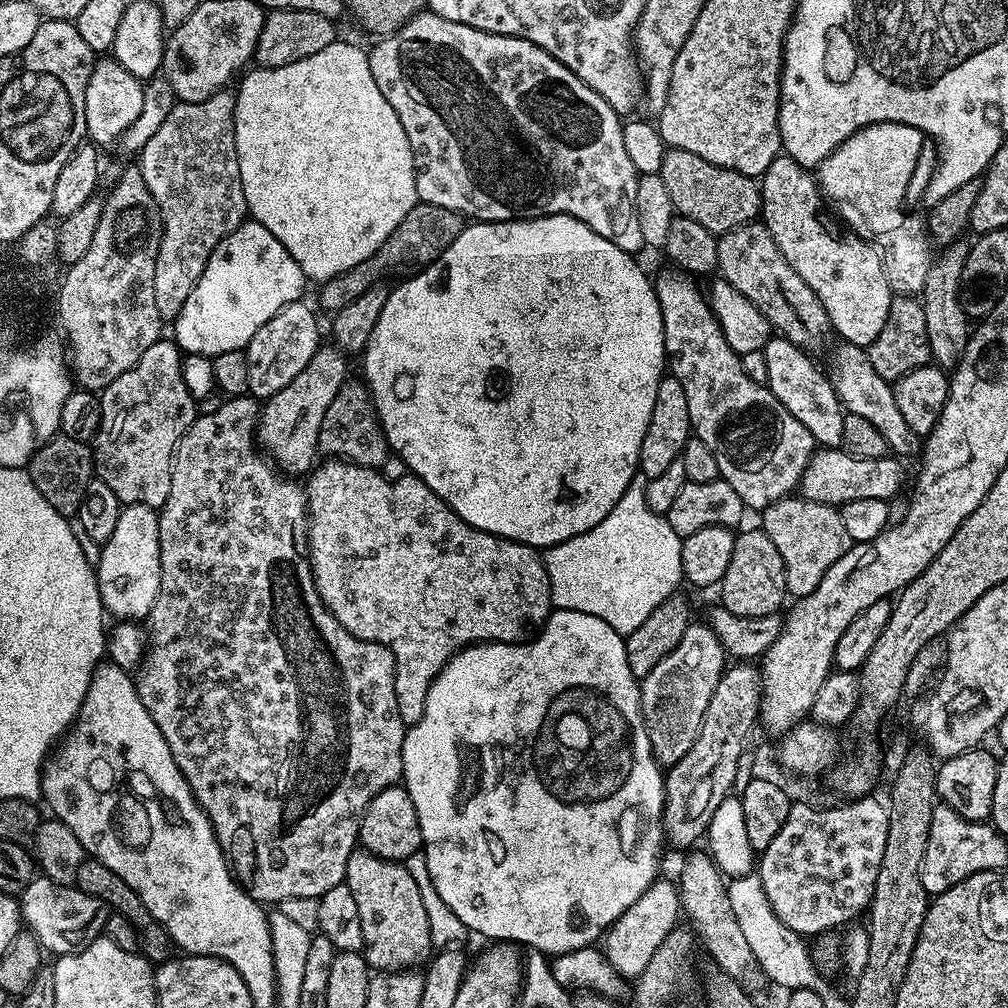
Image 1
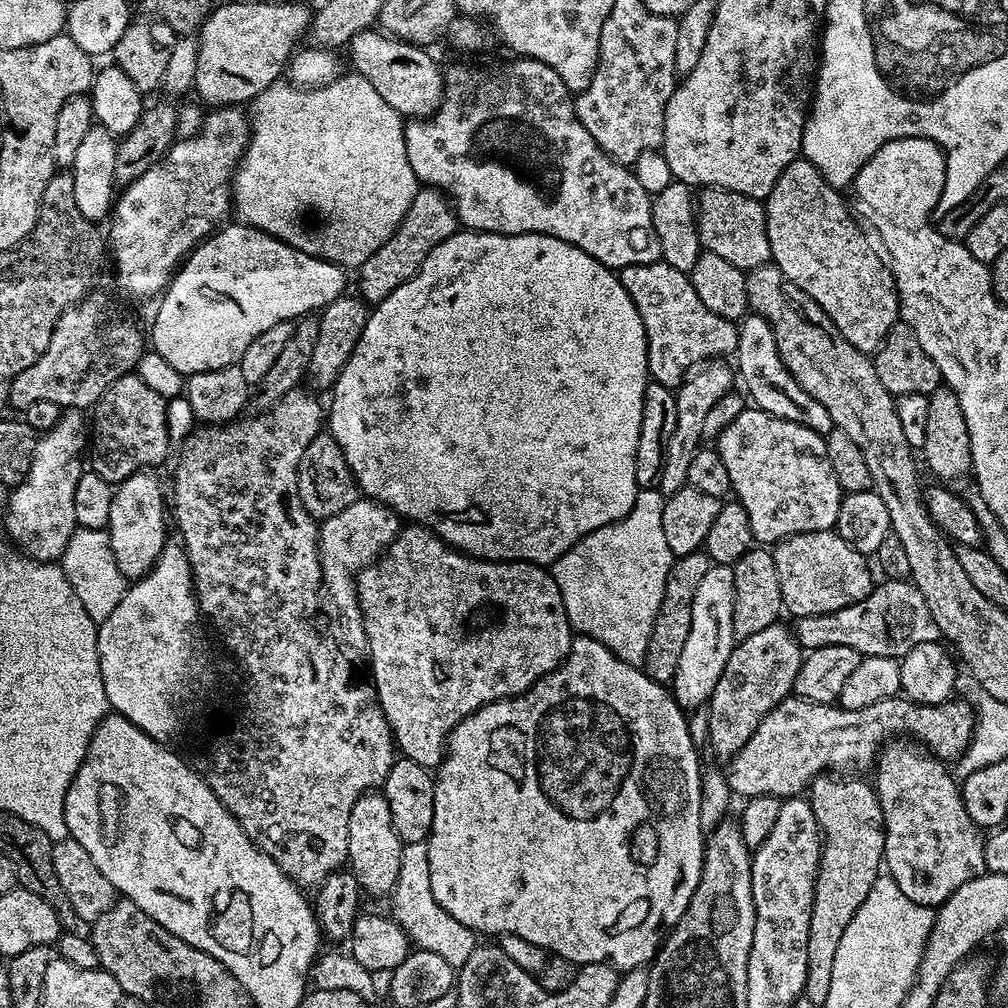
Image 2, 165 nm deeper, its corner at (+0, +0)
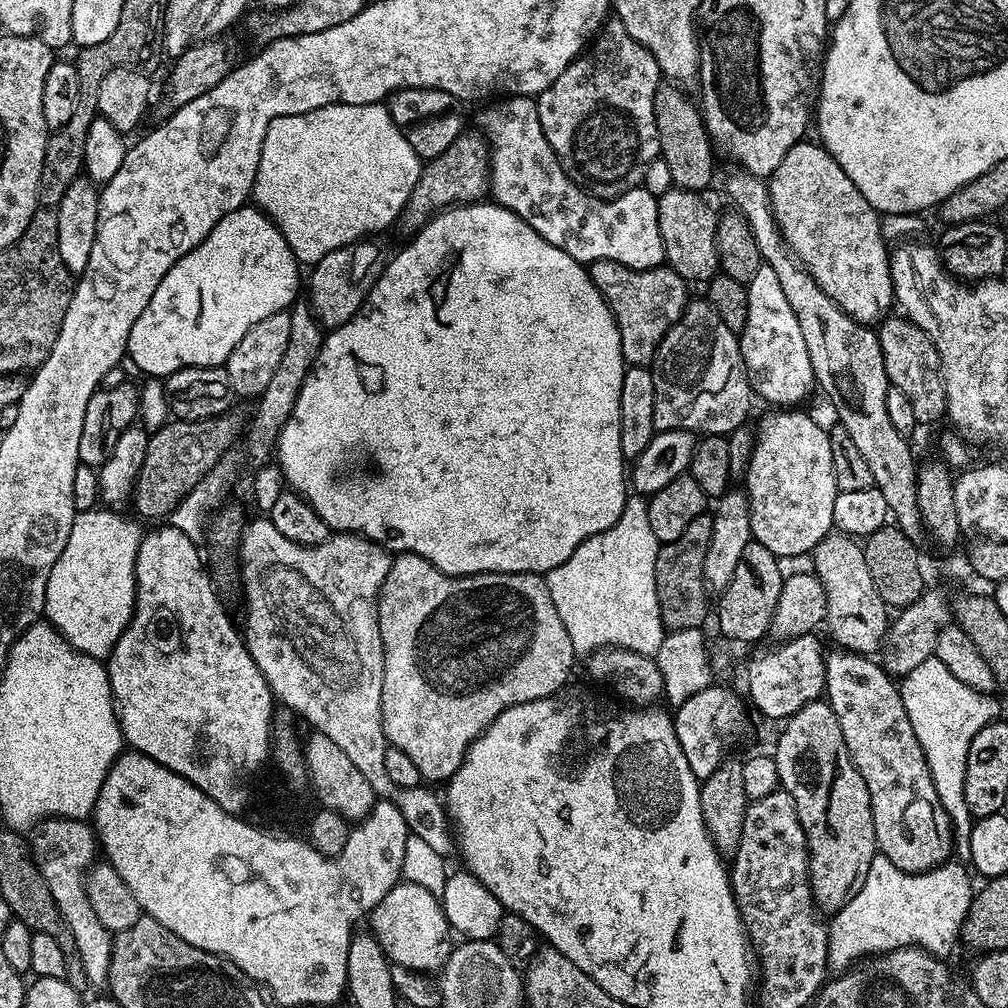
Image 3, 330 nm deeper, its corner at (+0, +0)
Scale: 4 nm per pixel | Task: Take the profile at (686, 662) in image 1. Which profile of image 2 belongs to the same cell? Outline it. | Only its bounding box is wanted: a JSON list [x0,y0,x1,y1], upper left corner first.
[670,566,734,710]

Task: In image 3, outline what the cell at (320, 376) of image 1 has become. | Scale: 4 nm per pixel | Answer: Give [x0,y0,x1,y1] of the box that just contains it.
[316,238,382,330]

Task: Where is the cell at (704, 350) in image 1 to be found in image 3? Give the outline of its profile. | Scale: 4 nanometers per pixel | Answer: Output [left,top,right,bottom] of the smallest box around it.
[746,410,836,558]

